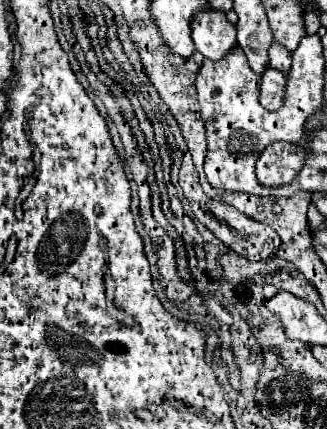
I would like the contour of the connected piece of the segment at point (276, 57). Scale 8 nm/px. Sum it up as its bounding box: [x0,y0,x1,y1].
[268,40,292,76]

